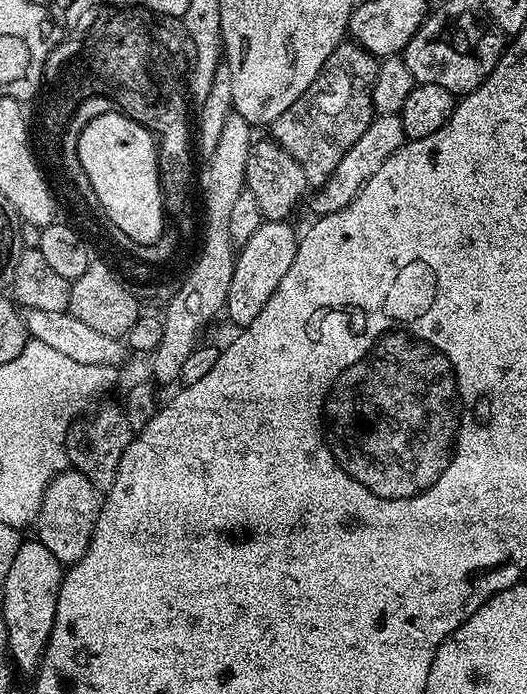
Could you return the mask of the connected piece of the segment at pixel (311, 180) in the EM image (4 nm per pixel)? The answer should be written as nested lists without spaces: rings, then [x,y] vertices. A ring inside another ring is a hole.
[[[341,42],[336,47],[336,52],[330,54],[330,58],[326,58],[316,81],[300,95],[294,106],[290,106],[290,110],[278,114],[278,118],[270,126],[271,139],[280,144],[282,150],[286,150],[286,154],[290,154],[294,162],[298,162],[298,166],[302,166],[309,185],[327,185],[338,162],[342,162],[346,150],[350,150],[350,146],[354,146],[354,142],[358,142],[358,138],[362,138],[362,134],[366,134],[366,130],[372,125],[372,84],[376,80],[377,67],[377,57],[371,52],[367,52],[355,42]]]

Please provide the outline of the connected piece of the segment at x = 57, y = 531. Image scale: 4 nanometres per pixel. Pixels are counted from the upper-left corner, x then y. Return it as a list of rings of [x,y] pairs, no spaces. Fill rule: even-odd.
[[[65,470],[56,473],[54,479],[44,489],[44,501],[40,507],[40,515],[34,521],[34,528],[40,531],[39,547],[43,551],[54,554],[54,558],[62,566],[76,564],[84,557],[86,550],[90,546],[96,523],[100,521],[100,510],[102,507],[102,500],[100,501],[96,497],[96,492],[98,492],[97,485],[91,484],[83,474],[75,470]]]

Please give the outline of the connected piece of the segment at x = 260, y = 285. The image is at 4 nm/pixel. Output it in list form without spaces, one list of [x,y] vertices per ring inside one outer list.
[[[264,220],[250,234],[250,238],[239,247],[236,255],[234,274],[230,278],[226,313],[236,326],[247,326],[262,314],[262,306],[270,302],[270,294],[278,290],[278,282],[282,282],[286,270],[294,263],[294,254],[298,243],[298,232],[291,228],[291,223],[283,220]]]

